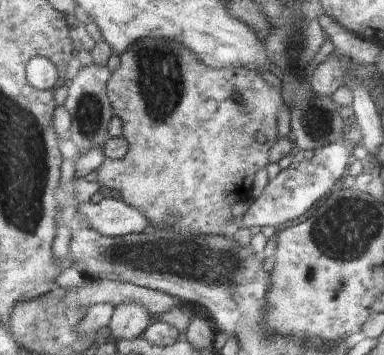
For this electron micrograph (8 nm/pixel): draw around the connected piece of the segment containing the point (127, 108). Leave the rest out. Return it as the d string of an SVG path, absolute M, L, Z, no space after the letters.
M144 38L132 44L120 58L120 65L116 68L110 82L107 84L112 104L115 105L116 116L122 120L122 134L128 141L130 148L128 155L122 160L104 159L104 162L93 172L93 178L99 182L103 189L118 190L120 200L129 204L132 208L140 210L151 227L173 230L174 232L190 232L190 234L210 234L224 236L227 234L228 224L234 218L236 204L251 203L252 192L256 192L256 176L268 168L270 162L270 148L274 141L280 140L280 112L284 112L284 94L280 92L268 76L260 76L255 69L247 67L214 68L202 64L196 54L192 54L188 48L184 48L180 42L170 38Z

